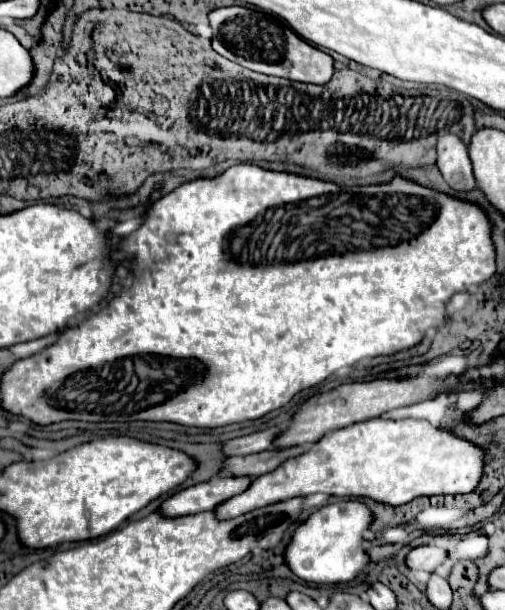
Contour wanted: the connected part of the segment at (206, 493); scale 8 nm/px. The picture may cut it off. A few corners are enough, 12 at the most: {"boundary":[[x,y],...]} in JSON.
{"boundary":[[214,476],[172,494],[166,518],[214,510],[246,490],[250,478]]}

